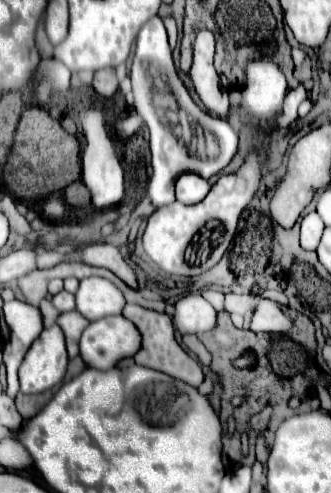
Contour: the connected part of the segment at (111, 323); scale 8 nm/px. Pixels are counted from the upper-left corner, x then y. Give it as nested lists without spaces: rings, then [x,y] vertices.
[[[108,316],[90,322],[80,340],[80,356],[84,364],[96,370],[110,370],[122,358],[134,356],[140,348],[142,336],[124,316]]]

